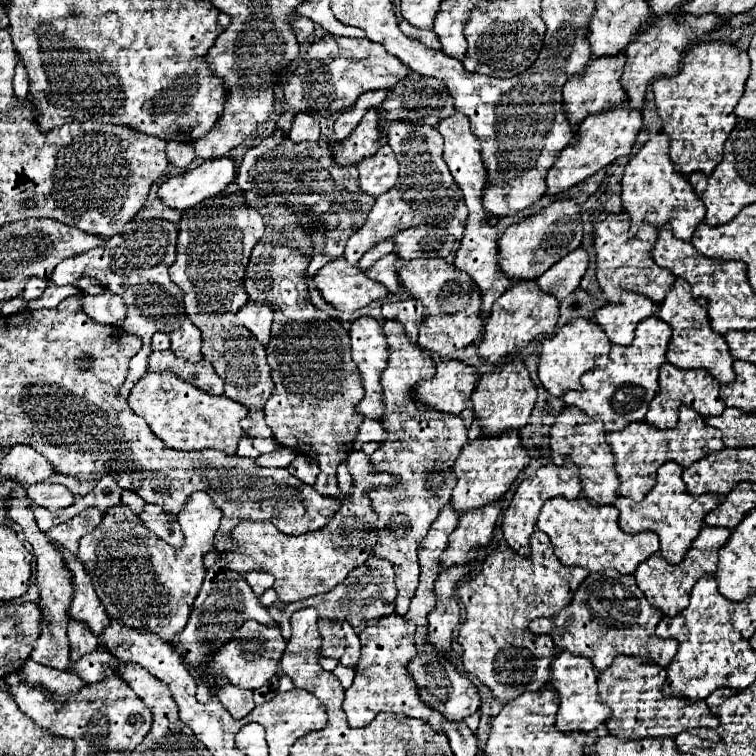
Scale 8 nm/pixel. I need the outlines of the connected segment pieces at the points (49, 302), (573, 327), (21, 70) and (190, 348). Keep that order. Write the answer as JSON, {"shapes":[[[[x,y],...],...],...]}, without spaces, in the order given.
{"shapes":[[[[49,284],[45,288],[45,292],[37,298],[37,300],[31,300],[27,306],[33,308],[33,310],[39,310],[39,308],[45,308],[45,306],[57,306],[59,302],[63,302],[65,298],[69,296],[77,296],[77,286],[57,286],[57,284]]],[[[575,318],[565,324],[553,338],[541,342],[541,360],[539,360],[539,380],[553,394],[563,396],[567,390],[579,390],[579,378],[591,368],[603,368],[609,364],[611,340],[603,334],[601,326],[587,318]]],[[[19,60],[17,62],[17,68],[15,68],[15,78],[13,78],[13,92],[19,100],[25,100],[27,98],[27,92],[29,92],[29,80],[27,80],[27,68],[25,64]]],[[[185,318],[183,326],[171,334],[171,350],[191,362],[201,358],[201,332],[189,318]]]]}

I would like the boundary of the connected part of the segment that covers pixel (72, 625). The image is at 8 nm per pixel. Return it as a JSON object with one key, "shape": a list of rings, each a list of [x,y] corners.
{"shape":[[[69,622],[69,644],[71,644],[71,662],[77,662],[83,654],[95,652],[99,648],[97,638],[87,626],[81,626],[79,622]]]}

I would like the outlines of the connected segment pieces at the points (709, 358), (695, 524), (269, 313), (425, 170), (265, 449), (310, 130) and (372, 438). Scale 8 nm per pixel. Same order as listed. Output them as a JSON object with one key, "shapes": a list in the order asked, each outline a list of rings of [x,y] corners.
{"shapes":[[[[675,278],[673,286],[669,288],[665,300],[659,306],[659,316],[673,328],[673,336],[667,346],[667,362],[671,362],[677,368],[705,368],[721,384],[733,382],[733,356],[725,338],[711,330],[707,308],[709,302],[705,298],[691,296],[691,288],[685,278]]],[[[673,461],[665,464],[667,464],[667,468],[657,470],[655,486],[651,488],[651,492],[641,502],[619,496],[615,506],[621,512],[619,526],[623,532],[627,532],[627,534],[639,534],[645,530],[655,532],[659,536],[659,542],[661,542],[661,550],[659,550],[661,556],[669,564],[675,564],[685,556],[693,538],[699,534],[705,514],[719,506],[719,496],[717,494],[701,494],[701,496],[689,494],[685,482],[681,480],[683,467]]],[[[249,300],[233,318],[237,326],[245,326],[253,332],[253,336],[261,342],[269,342],[269,332],[271,332],[271,322],[273,322],[273,308],[267,302],[253,302]]],[[[381,122],[383,132],[387,134],[387,144],[393,148],[399,162],[399,178],[391,190],[377,196],[367,222],[349,238],[345,246],[347,262],[357,264],[361,256],[377,242],[391,238],[397,230],[411,226],[439,226],[445,228],[455,240],[463,238],[467,222],[467,206],[461,194],[461,188],[453,180],[445,160],[443,160],[443,138],[441,134],[427,124],[413,122]]],[[[252,437],[250,438],[253,446],[261,453],[266,454],[275,450],[278,445],[274,440]]],[[[299,112],[293,118],[291,130],[287,134],[293,142],[303,142],[303,140],[317,140],[319,138],[319,122],[307,114],[307,112]]],[[[365,418],[359,426],[359,436],[355,440],[355,450],[361,448],[361,444],[365,442],[383,442],[387,438],[387,430],[381,426],[379,420],[373,420],[373,418]]]]}

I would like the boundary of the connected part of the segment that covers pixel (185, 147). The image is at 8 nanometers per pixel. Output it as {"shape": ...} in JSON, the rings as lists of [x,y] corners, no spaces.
{"shape":[[[167,142],[167,160],[177,168],[185,168],[195,158],[193,146],[189,142]]]}

